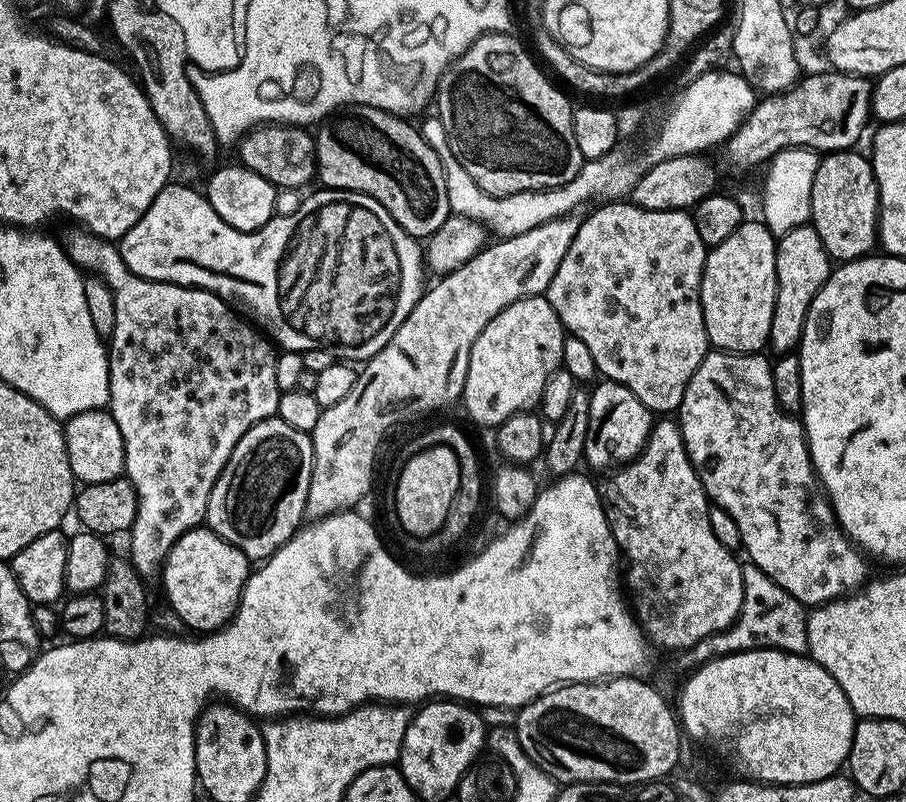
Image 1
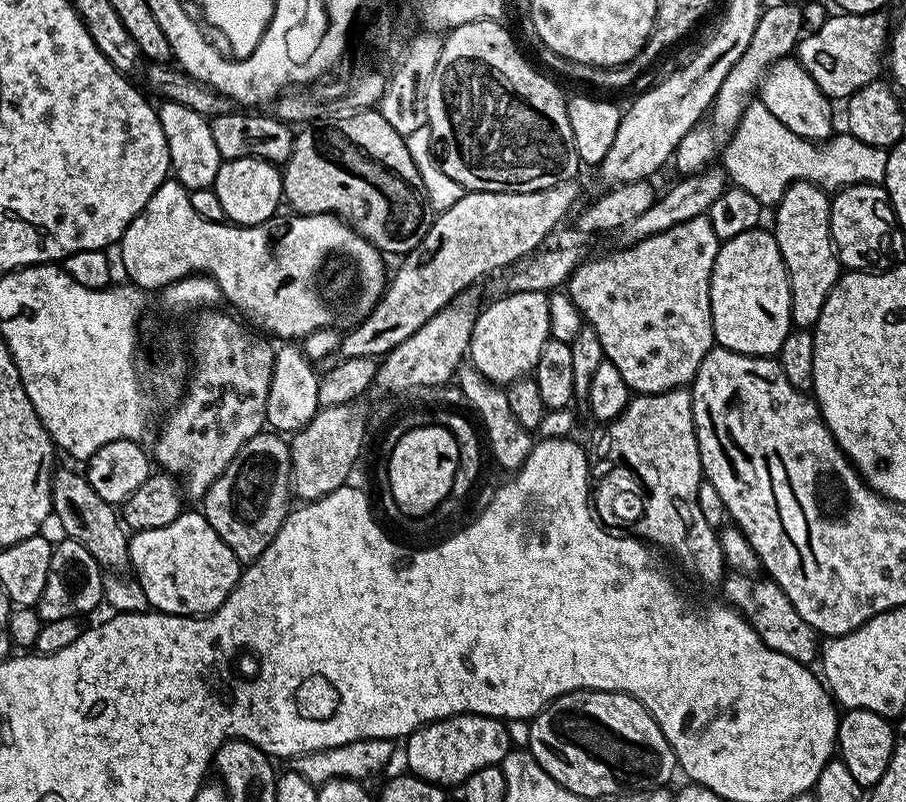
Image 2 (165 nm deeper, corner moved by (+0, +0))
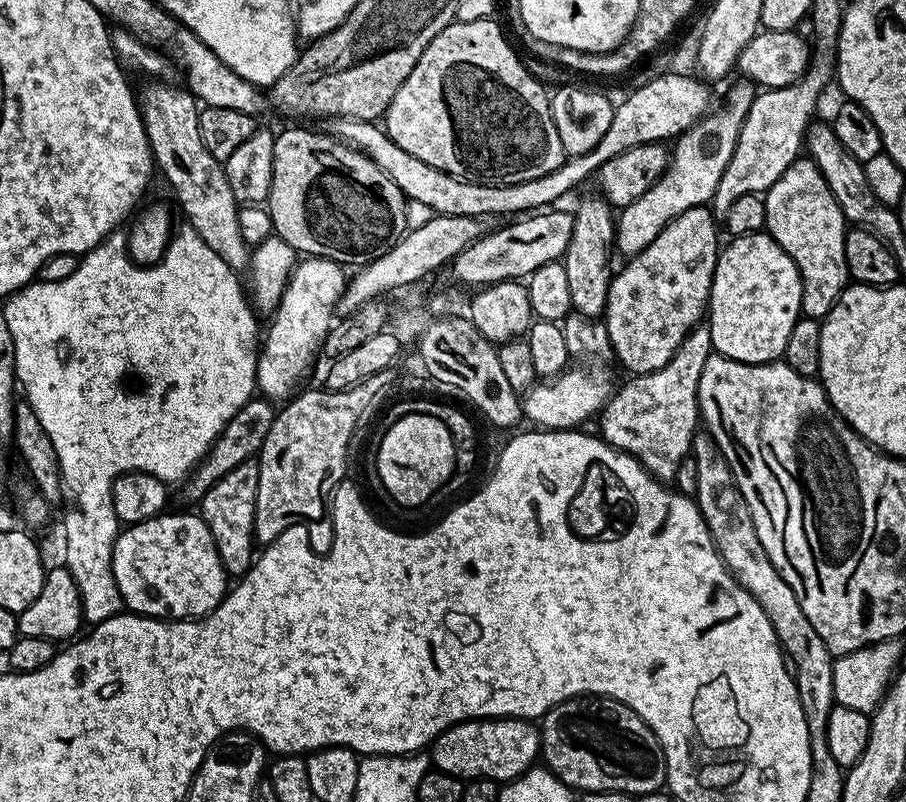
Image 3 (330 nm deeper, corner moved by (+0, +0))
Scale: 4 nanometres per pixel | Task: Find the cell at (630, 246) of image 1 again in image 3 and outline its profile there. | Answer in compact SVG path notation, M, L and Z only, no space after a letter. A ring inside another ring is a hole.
M711 207L686 210L686 214L670 221L660 231L658 238L654 238L654 242L646 246L646 250L631 257L625 263L628 265L613 275L602 323L608 328L613 357L617 361L620 359L621 366L629 368L629 373L641 376L647 372L662 370L662 366L666 366L666 362L674 358L686 334L690 334L705 319L718 255L716 224L718 228L718 220Z

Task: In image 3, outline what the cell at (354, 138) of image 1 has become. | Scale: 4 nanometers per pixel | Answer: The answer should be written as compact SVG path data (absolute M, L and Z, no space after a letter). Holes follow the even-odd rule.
M288 128L285 132L277 131L275 137L274 170L266 209L272 219L271 231L297 254L328 257L341 266L363 266L369 260L389 252L409 231L406 222L408 200L397 184L365 152L351 148L348 143L323 130L311 132L308 128Z

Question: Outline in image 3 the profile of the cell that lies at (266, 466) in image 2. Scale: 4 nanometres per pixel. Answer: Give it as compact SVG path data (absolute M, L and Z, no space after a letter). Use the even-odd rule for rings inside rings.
M255 459L242 462L242 466L234 466L226 478L219 480L202 501L202 515L208 524L210 534L218 546L218 554L222 558L222 566L229 577L245 576L254 559L254 502L258 498L259 463Z

